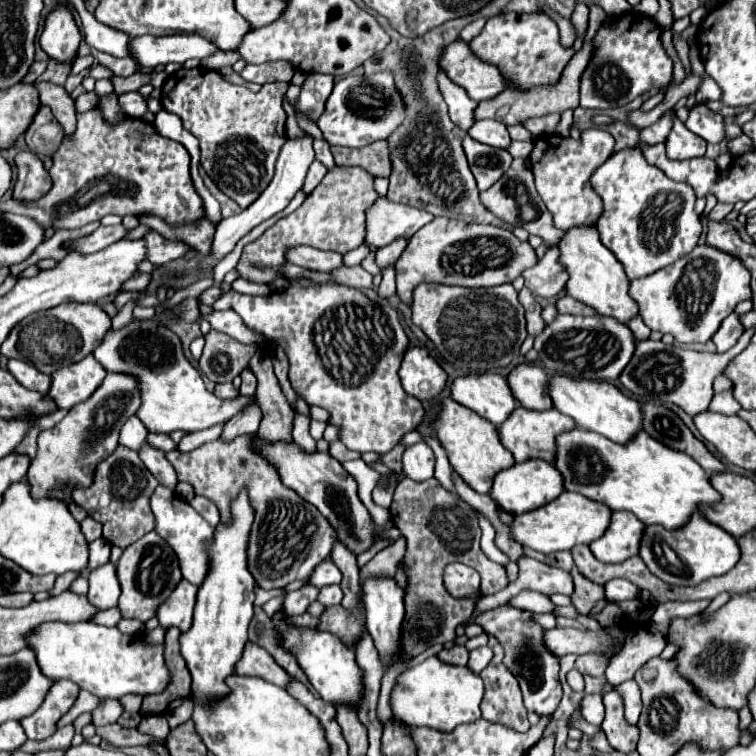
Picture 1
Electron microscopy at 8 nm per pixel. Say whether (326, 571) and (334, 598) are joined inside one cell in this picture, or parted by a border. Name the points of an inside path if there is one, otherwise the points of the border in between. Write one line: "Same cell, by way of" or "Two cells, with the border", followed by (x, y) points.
Two cells, with the border (319, 589), (329, 584), (340, 584)

